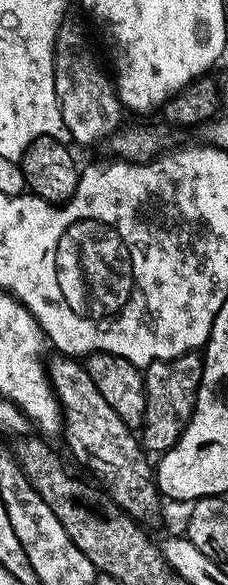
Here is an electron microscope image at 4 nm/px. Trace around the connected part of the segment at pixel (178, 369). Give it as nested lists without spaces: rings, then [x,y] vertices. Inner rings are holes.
[[[195,351],[180,355],[176,359],[153,361],[145,366],[146,420],[140,426],[140,444],[147,454],[161,455],[178,444],[196,407],[202,378],[202,358],[203,354]]]

